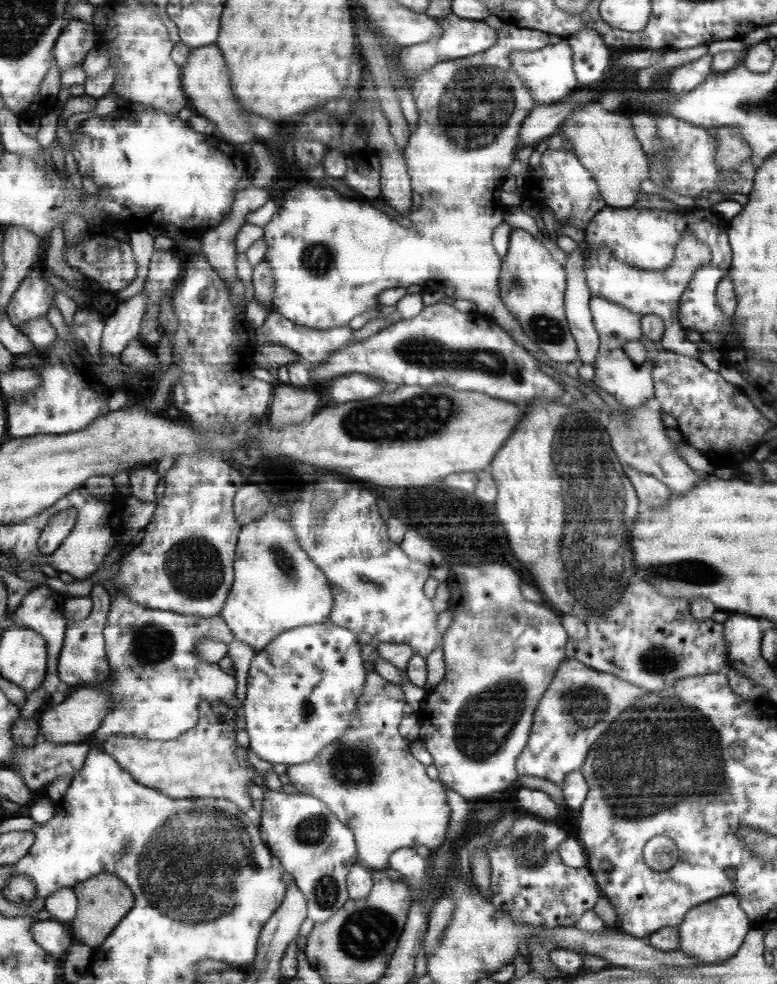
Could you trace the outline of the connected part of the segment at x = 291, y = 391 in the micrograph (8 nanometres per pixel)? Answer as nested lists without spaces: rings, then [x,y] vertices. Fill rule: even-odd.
[[[280,383],[273,387],[273,402],[266,420],[274,429],[287,424],[308,422],[320,410],[320,398],[312,388],[298,388]]]

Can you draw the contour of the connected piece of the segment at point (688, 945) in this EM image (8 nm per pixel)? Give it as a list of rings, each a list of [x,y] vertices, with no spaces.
[[[724,895],[699,904],[688,912],[679,930],[679,950],[699,960],[699,966],[722,964],[737,954],[746,934],[749,934],[750,919],[735,895]]]

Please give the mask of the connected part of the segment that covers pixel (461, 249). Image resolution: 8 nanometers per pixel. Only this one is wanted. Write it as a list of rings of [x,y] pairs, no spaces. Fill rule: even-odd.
[[[507,25],[502,30],[497,30],[498,40],[497,43],[484,53],[478,53],[464,59],[456,59],[455,61],[444,61],[436,64],[430,68],[430,71],[416,77],[411,84],[411,93],[414,97],[416,108],[419,112],[418,128],[411,133],[410,141],[403,151],[405,159],[409,165],[409,175],[412,180],[412,208],[408,210],[410,214],[404,213],[404,218],[410,220],[410,228],[404,228],[404,226],[398,226],[402,230],[402,236],[406,238],[396,238],[394,234],[396,232],[390,232],[390,222],[392,218],[390,216],[380,216],[378,218],[378,210],[370,208],[366,210],[366,206],[370,206],[368,201],[366,204],[360,204],[356,202],[356,197],[351,198],[348,202],[348,198],[344,198],[344,194],[340,196],[336,190],[324,190],[324,188],[313,187],[305,182],[300,183],[298,186],[294,186],[292,190],[289,190],[283,197],[279,197],[276,200],[276,212],[273,214],[272,219],[263,228],[265,230],[264,238],[269,245],[265,260],[271,264],[273,275],[275,276],[274,283],[274,298],[273,303],[275,310],[277,310],[285,319],[290,322],[298,324],[300,326],[314,328],[318,330],[328,330],[329,328],[336,328],[337,326],[349,326],[352,322],[352,318],[364,314],[364,312],[370,312],[380,305],[379,296],[382,293],[392,288],[408,288],[412,285],[418,285],[427,291],[434,293],[445,293],[448,298],[453,299],[469,299],[470,302],[474,302],[477,306],[477,312],[485,313],[496,324],[500,325],[517,341],[522,345],[522,348],[526,348],[528,352],[532,353],[537,360],[553,368],[559,368],[566,371],[566,366],[559,362],[554,362],[540,347],[536,344],[522,328],[519,320],[509,311],[503,300],[500,300],[500,286],[496,284],[498,278],[500,278],[500,260],[503,260],[494,252],[494,246],[492,246],[492,232],[496,226],[502,224],[504,220],[504,212],[506,207],[500,204],[500,184],[505,182],[504,176],[508,174],[508,166],[512,164],[512,160],[516,158],[516,146],[520,144],[520,130],[521,124],[524,123],[526,116],[533,110],[535,104],[533,96],[531,96],[529,88],[522,83],[522,78],[518,77],[518,73],[514,72],[513,65],[510,62],[510,52],[536,52],[545,48],[550,43],[548,33],[544,33],[538,30],[529,30],[529,28],[518,28],[517,26]]]

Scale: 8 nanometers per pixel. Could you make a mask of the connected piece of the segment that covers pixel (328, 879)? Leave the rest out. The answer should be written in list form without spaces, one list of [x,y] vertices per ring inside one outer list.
[[[264,790],[262,815],[259,819],[263,829],[267,831],[270,850],[274,852],[280,866],[293,878],[297,887],[301,889],[308,905],[308,918],[314,923],[328,920],[334,913],[341,910],[350,900],[348,891],[349,870],[357,864],[356,834],[349,825],[342,824],[338,817],[318,797],[302,793],[287,794],[274,790]]]

